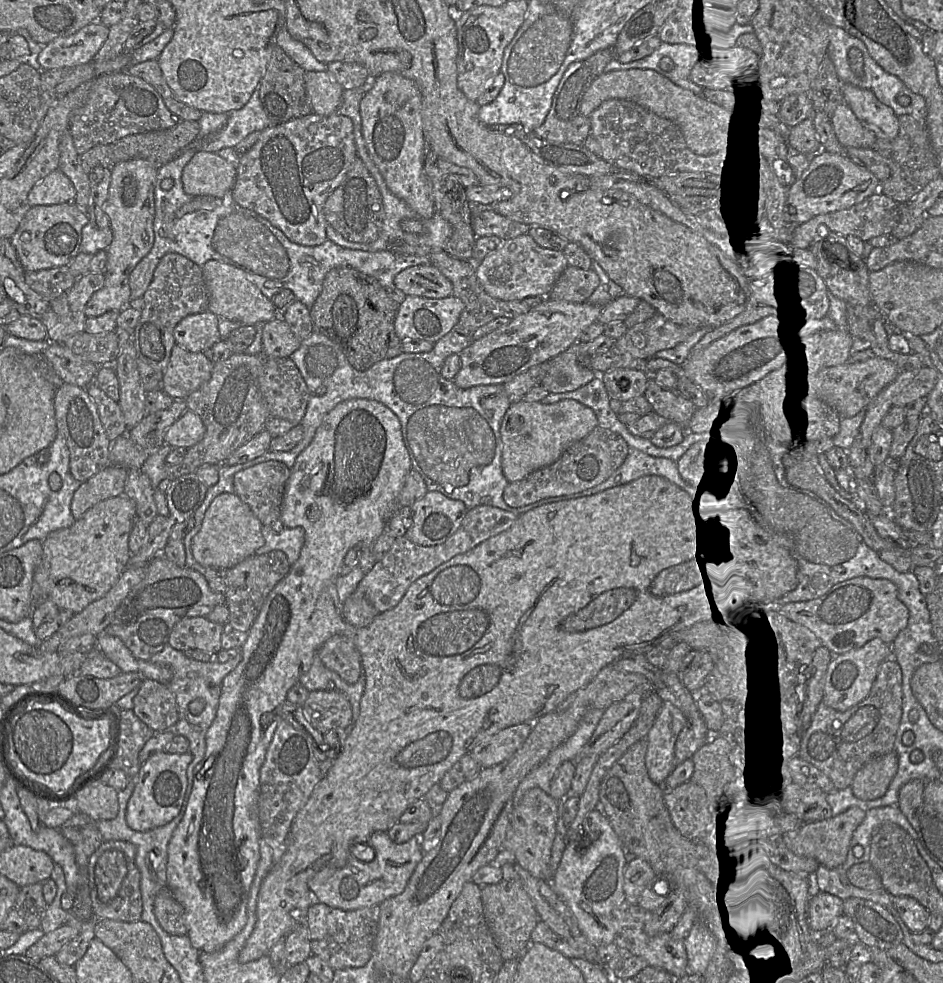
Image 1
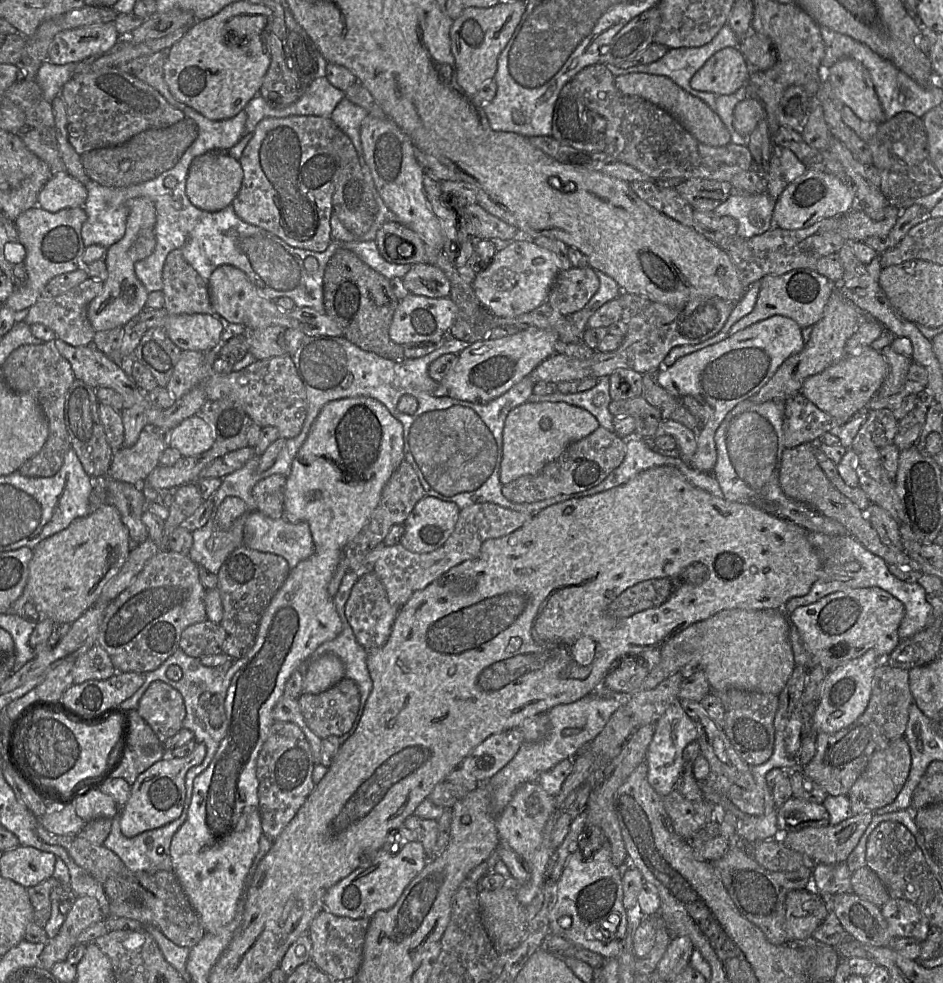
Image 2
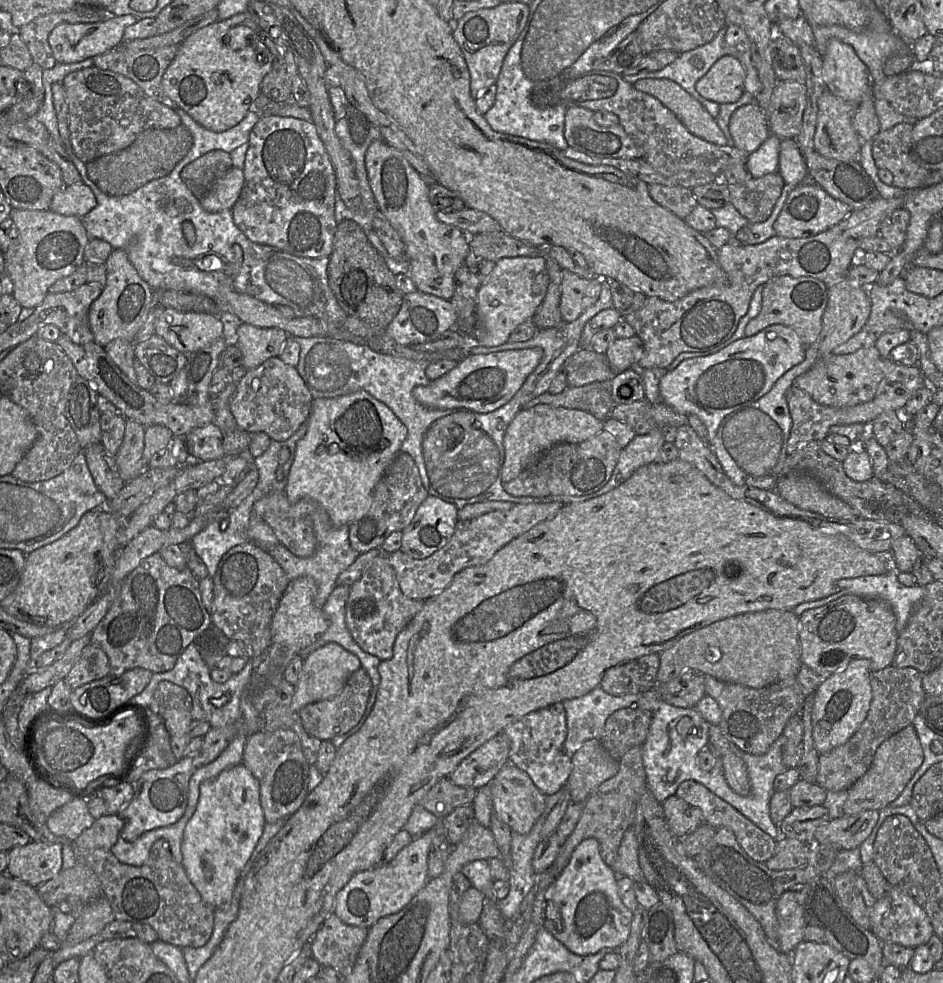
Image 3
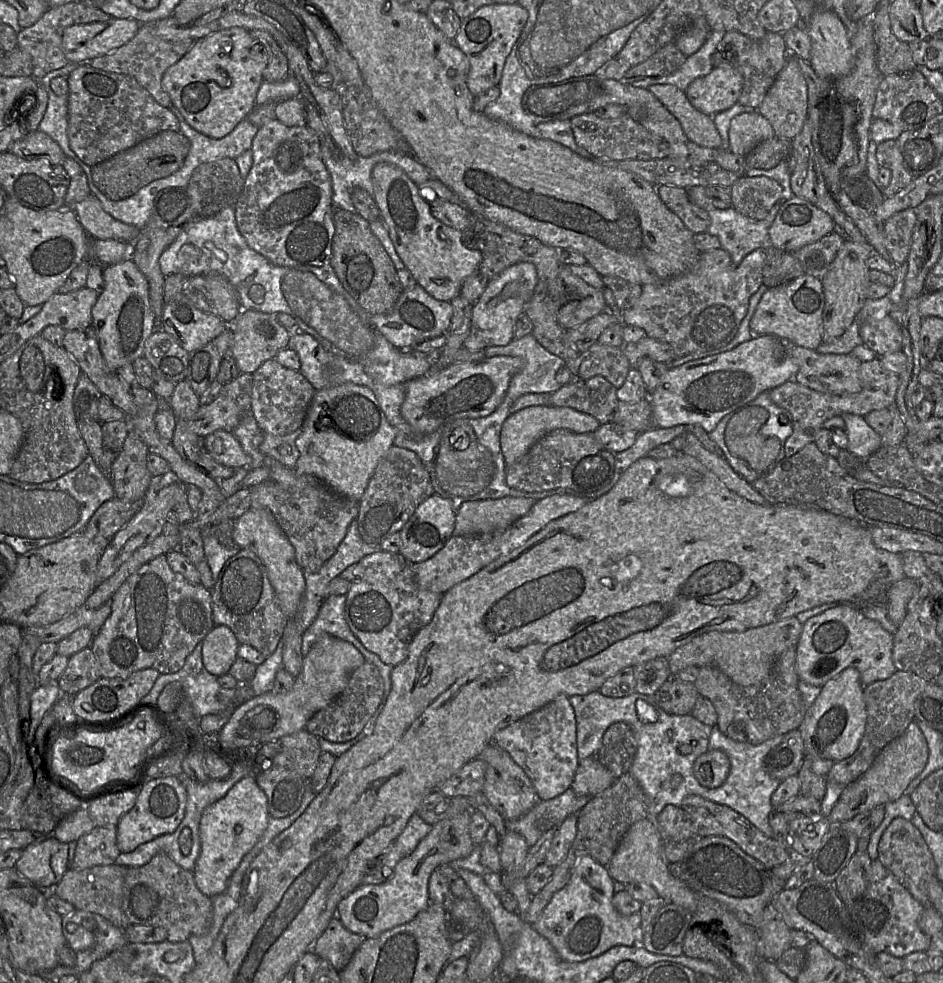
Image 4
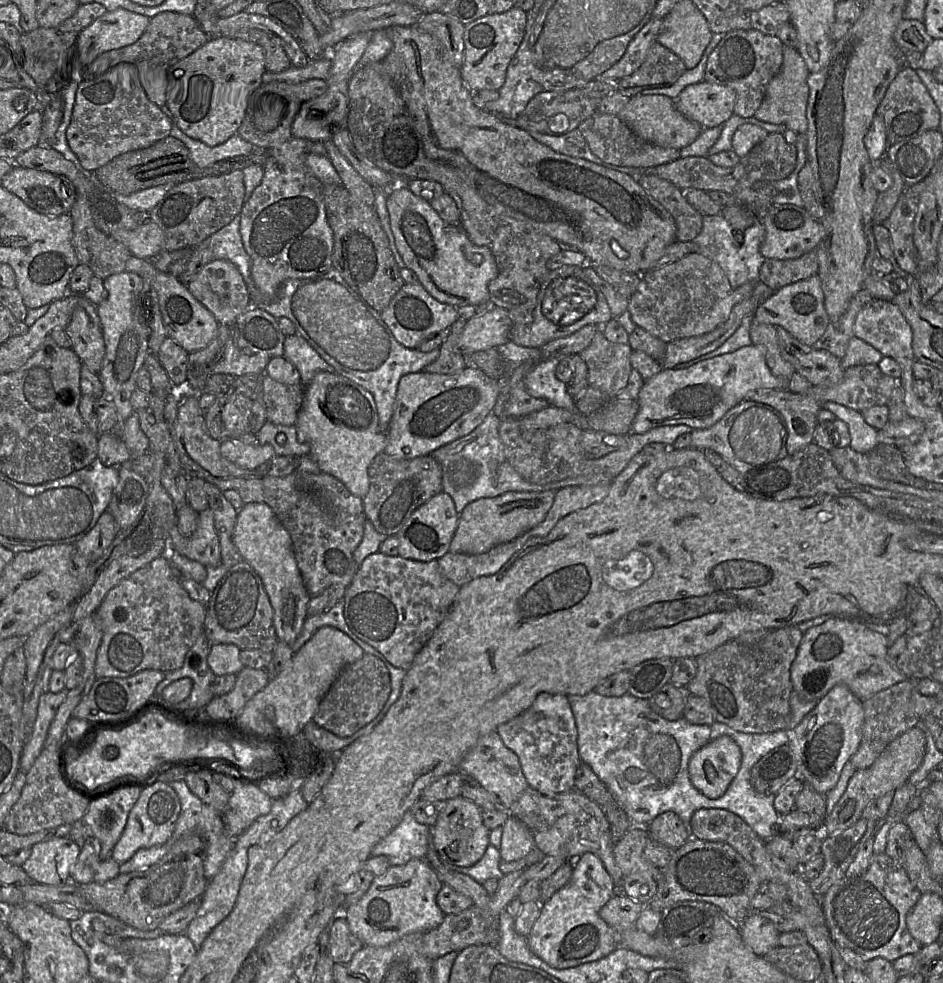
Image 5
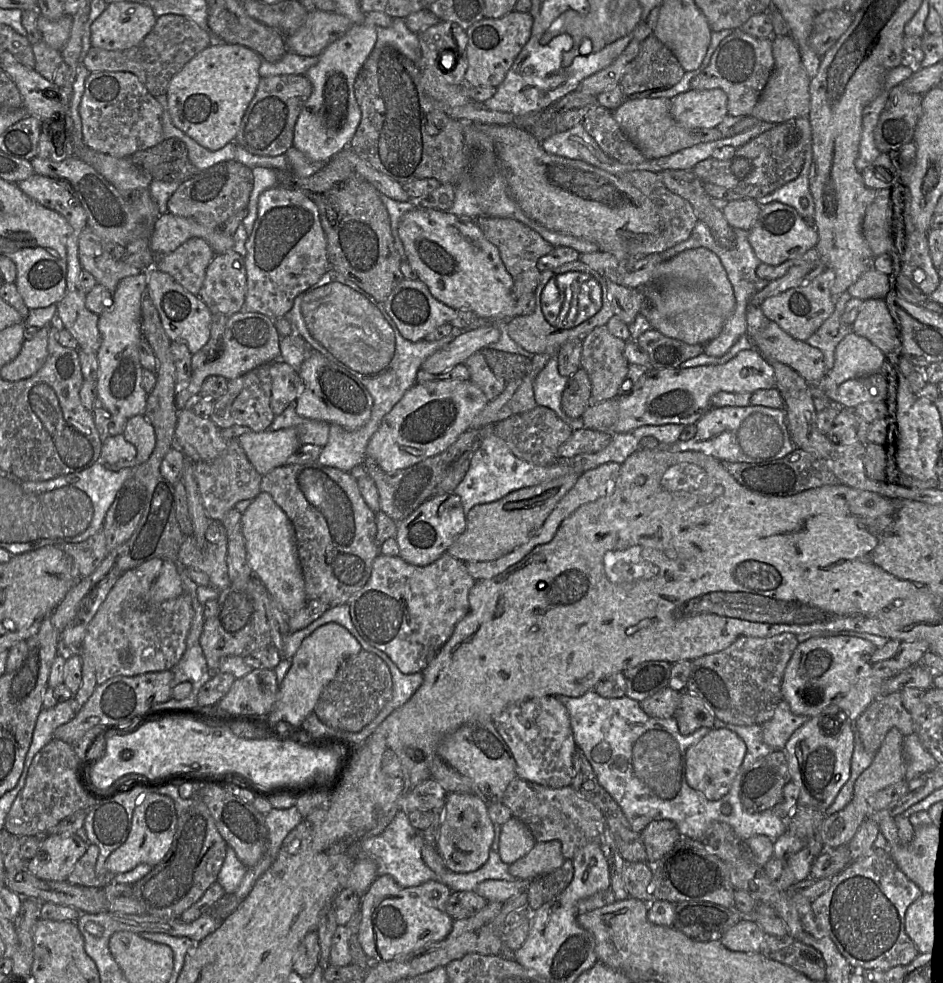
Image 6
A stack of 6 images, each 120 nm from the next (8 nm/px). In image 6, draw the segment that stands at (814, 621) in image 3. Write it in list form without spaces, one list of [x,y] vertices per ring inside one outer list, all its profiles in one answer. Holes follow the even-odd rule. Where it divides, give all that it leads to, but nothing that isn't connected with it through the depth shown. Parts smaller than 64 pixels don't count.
[[[833,633],[833,635],[826,635],[826,636],[814,636],[811,637],[803,642],[799,642],[798,646],[794,650],[783,675],[782,680],[782,696],[783,700],[786,700],[789,703],[791,711],[796,715],[803,715],[809,718],[815,716],[823,717],[826,712],[829,711],[837,711],[841,709],[842,711],[839,712],[838,716],[843,716],[848,718],[851,722],[855,722],[860,714],[866,709],[866,707],[875,699],[885,696],[881,695],[881,690],[883,689],[883,685],[885,681],[889,680],[890,678],[883,679],[878,677],[873,669],[873,663],[871,662],[871,657],[876,650],[877,646],[866,638],[862,638],[859,636],[852,636],[852,635],[843,635],[838,633]]]

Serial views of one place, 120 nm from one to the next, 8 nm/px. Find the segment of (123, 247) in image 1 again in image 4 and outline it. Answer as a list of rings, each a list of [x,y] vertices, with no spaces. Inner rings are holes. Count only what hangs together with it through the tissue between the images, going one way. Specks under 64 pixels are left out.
[[[133,260],[103,266],[102,274],[104,289],[92,308],[91,325],[107,367],[116,372],[143,357],[145,342],[156,329],[156,318],[151,307],[148,281]]]

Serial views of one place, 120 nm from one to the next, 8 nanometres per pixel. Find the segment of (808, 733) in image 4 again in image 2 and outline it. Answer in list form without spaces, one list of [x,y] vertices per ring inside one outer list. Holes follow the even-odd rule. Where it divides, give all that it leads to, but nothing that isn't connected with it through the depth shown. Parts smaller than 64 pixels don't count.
[[[874,649],[867,650],[858,658],[847,661],[830,672],[821,688],[820,700],[813,715],[816,733],[836,733],[855,722],[866,710],[872,692],[874,671],[880,657]]]

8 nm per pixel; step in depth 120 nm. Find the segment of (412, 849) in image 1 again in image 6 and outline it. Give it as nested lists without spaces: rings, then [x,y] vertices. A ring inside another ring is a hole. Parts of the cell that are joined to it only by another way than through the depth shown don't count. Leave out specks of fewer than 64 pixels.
[[[448,793],[444,802],[436,849],[448,870],[473,872],[488,860],[494,838],[494,824],[488,815],[488,804],[474,794]],[[390,875],[378,876],[362,897],[358,937],[372,963],[392,960],[429,943],[445,939],[454,919],[446,912],[452,890],[438,881],[402,887]]]

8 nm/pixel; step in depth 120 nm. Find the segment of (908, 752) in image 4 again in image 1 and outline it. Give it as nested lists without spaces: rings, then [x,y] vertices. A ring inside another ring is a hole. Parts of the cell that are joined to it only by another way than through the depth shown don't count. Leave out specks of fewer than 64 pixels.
[[[891,751],[866,763],[855,775],[851,790],[863,801],[881,798],[888,791],[899,766],[898,755]]]

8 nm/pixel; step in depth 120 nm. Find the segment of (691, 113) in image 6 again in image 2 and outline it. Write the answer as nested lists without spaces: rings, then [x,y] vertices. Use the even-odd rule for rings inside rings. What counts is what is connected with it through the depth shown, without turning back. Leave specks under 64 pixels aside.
[[[727,47],[711,56],[691,79],[693,89],[717,96],[735,93],[745,86],[751,70],[739,47]]]

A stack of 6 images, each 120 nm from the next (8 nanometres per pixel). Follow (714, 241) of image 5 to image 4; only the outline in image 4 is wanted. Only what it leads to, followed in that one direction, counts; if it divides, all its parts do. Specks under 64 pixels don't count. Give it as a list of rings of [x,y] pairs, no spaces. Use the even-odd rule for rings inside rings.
[[[782,198],[763,220],[752,220],[734,208],[708,210],[710,225],[707,232],[718,237],[722,249],[727,251],[734,266],[756,249],[771,248],[769,227],[783,204]]]

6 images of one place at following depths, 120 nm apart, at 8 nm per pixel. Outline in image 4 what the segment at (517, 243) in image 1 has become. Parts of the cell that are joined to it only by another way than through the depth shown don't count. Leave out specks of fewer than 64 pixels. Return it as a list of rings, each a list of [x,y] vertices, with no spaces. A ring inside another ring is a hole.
[[[530,262],[514,264],[492,278],[473,305],[471,329],[463,346],[471,351],[480,351],[509,344],[514,338],[516,321],[532,298],[537,283],[536,267]]]

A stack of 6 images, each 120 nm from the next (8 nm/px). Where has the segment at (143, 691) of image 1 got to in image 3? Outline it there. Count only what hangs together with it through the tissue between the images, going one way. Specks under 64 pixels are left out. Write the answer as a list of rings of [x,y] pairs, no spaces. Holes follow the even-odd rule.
[[[161,681],[148,709],[162,717],[170,735],[172,752],[177,761],[183,759],[184,751],[192,739],[192,698],[189,692],[172,682]]]

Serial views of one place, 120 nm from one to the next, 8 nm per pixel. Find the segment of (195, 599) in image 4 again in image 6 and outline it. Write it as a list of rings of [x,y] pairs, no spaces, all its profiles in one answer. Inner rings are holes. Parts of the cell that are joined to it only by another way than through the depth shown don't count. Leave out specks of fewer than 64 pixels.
[[[153,558],[121,574],[88,625],[82,648],[93,658],[98,685],[115,676],[171,670],[184,655],[194,616],[190,596],[183,593],[162,603],[154,603],[149,597],[163,563]]]

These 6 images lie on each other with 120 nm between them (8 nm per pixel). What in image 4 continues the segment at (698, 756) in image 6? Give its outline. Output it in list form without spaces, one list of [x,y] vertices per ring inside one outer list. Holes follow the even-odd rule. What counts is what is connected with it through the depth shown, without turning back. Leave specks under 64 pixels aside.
[[[708,750],[700,755],[693,766],[698,782],[706,788],[721,786],[730,773],[730,760],[721,750]]]

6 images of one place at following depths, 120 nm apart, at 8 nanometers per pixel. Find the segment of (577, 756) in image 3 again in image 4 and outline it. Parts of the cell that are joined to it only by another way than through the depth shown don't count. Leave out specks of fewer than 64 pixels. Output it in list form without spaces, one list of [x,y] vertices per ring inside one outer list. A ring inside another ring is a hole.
[[[590,756],[579,761],[570,788],[576,795],[594,797],[609,788],[615,780],[598,756]]]

